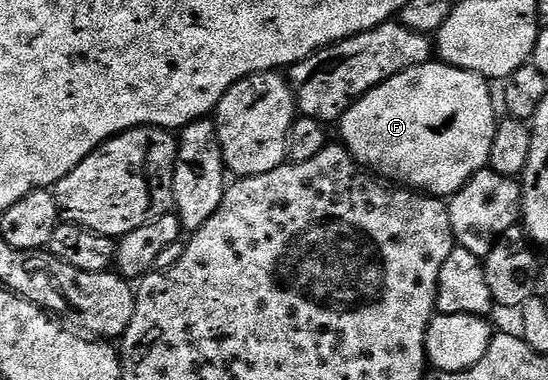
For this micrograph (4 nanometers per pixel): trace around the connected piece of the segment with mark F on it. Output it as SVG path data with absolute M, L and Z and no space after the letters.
M432 60L420 66L409 68L397 76L385 80L380 86L373 88L365 96L361 96L343 113L343 117L337 126L337 129L343 133L343 138L341 138L342 145L346 146L351 157L360 166L370 171L372 175L378 176L388 183L398 184L403 188L410 188L416 192L430 194L433 198L450 199L451 195L461 188L465 188L465 184L473 175L488 169L489 166L489 152L493 148L493 136L495 135L495 127L497 125L497 117L495 118L495 106L497 110L497 102L496 99L495 102L491 99L491 90L487 86L490 86L488 79L482 78L479 74L474 74L461 68L446 66L446 64L438 60Z

